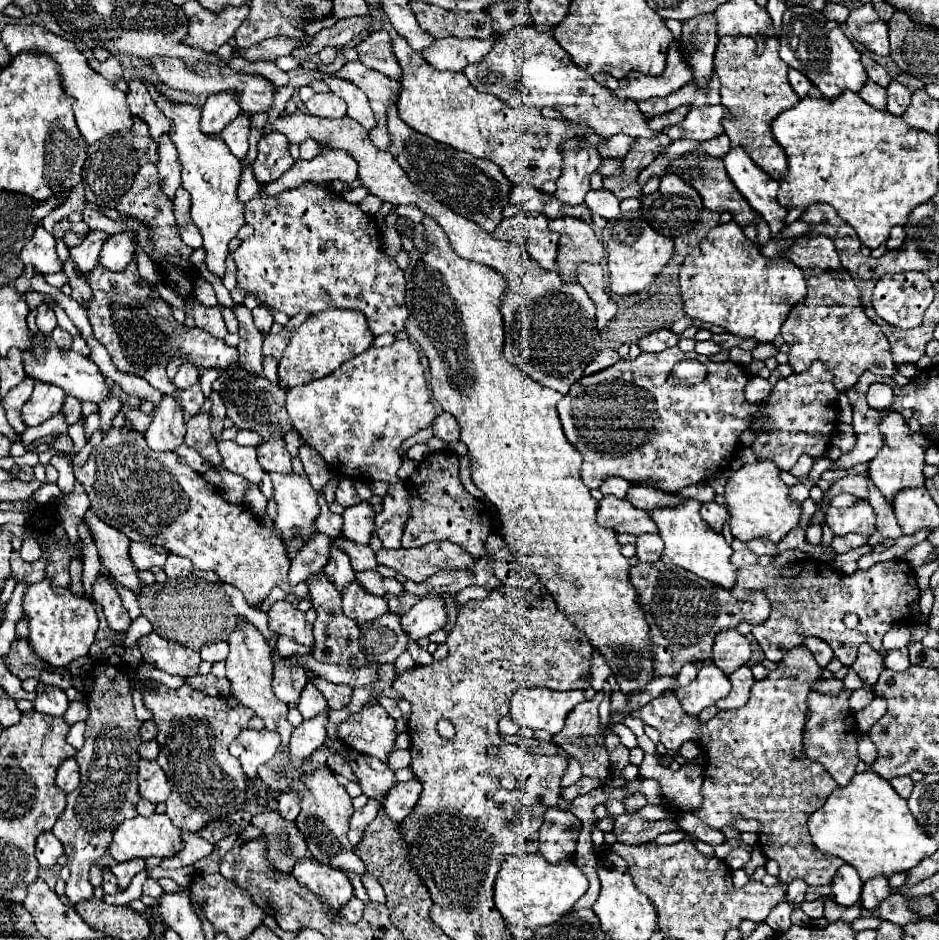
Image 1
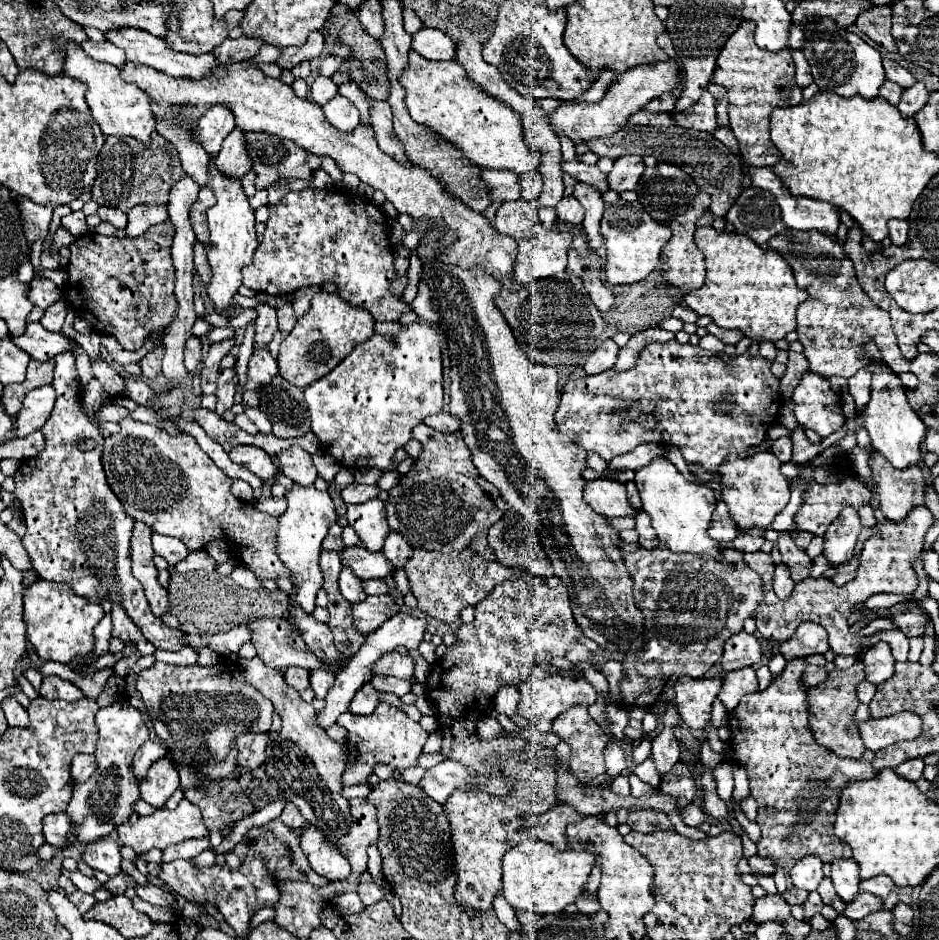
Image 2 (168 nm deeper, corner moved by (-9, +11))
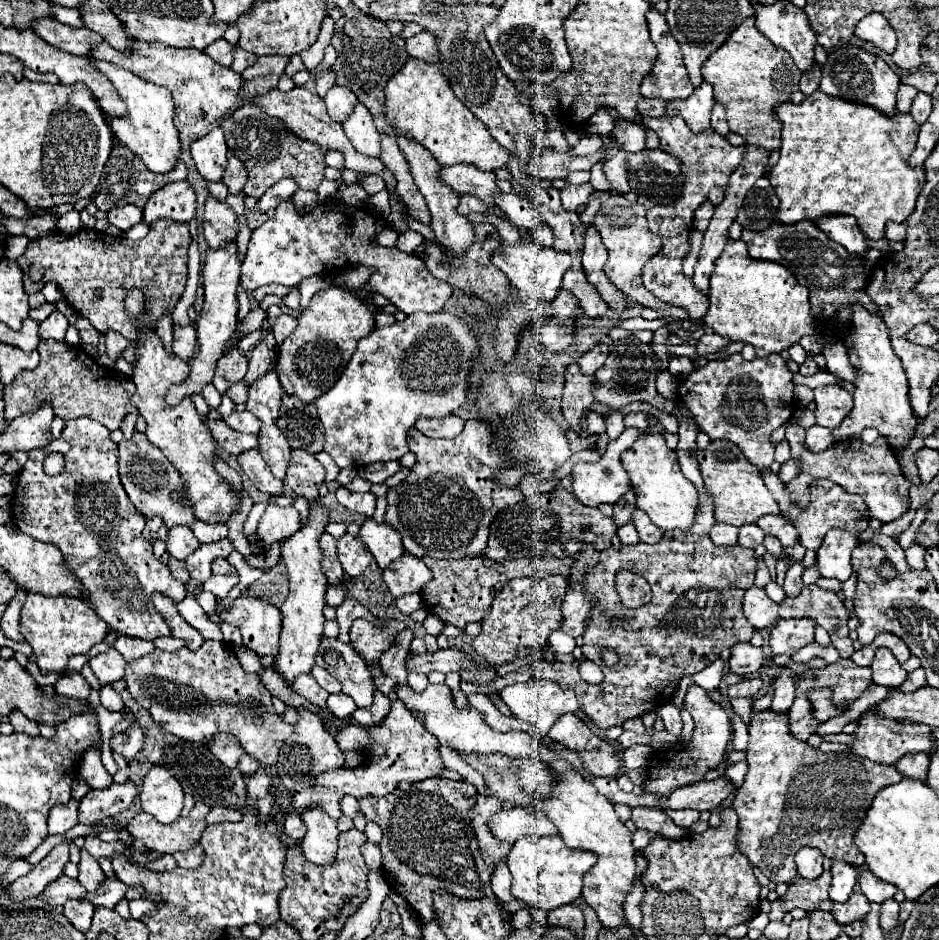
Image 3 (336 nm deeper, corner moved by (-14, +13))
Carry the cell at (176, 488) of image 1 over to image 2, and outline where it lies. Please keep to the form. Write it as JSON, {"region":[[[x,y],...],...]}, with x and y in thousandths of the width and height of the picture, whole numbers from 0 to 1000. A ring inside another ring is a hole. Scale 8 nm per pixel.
{"region":[[[140,444],[129,446],[127,452],[129,452],[129,459],[125,463],[118,463],[112,467],[110,497],[112,497],[112,505],[114,505],[114,512],[120,520],[120,524],[127,529],[127,533],[133,537],[135,546],[144,554],[157,556],[165,567],[193,573],[201,586],[216,584],[227,571],[240,573],[246,590],[252,590],[252,595],[257,593],[259,601],[269,605],[269,610],[274,614],[293,616],[295,612],[308,612],[306,603],[301,603],[299,595],[293,588],[295,550],[278,546],[272,539],[267,539],[265,535],[259,535],[252,529],[248,529],[244,522],[248,510],[242,507],[223,488],[223,484],[210,473],[208,465],[203,465],[195,459],[191,463],[180,463],[180,461],[167,456],[165,452],[146,450]]]}

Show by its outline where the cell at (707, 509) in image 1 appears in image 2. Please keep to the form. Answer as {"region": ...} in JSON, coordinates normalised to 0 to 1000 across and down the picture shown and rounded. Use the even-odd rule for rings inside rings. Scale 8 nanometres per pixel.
{"region":[[[766,533],[761,537],[761,550],[757,550],[757,561],[755,561],[755,569],[761,576],[768,578],[778,578],[785,571],[785,561],[778,554],[778,548],[774,544],[774,537],[770,533]]]}

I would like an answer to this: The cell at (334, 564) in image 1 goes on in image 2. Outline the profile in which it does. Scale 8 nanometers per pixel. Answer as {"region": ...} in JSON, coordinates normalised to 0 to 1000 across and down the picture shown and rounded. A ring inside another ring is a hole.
{"region":[[[365,603],[363,614],[361,614],[361,627],[363,633],[376,644],[376,641],[384,641],[384,637],[389,637],[391,633],[384,627],[384,616],[380,616],[370,603]]]}

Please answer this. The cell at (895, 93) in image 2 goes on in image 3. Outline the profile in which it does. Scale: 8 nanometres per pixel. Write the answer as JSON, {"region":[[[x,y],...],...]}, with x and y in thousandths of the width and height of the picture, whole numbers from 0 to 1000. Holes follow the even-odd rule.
{"region":[[[958,90],[958,93],[956,93],[956,99],[954,99],[954,114],[956,114],[961,120],[967,120],[967,118],[969,118],[969,112],[971,112],[971,105],[976,103],[976,99],[978,99],[976,93]]]}

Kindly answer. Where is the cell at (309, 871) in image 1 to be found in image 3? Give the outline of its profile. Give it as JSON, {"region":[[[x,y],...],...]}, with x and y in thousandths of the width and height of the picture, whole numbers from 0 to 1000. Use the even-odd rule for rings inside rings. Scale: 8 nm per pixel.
{"region":[[[328,861],[322,865],[322,873],[328,882],[322,893],[324,912],[334,920],[354,920],[360,903],[358,871],[349,869],[341,861]]]}

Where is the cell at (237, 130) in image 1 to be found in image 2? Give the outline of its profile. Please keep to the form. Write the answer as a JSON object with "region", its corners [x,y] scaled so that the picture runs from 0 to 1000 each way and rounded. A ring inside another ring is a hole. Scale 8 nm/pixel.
{"region":[[[248,137],[246,144],[242,144],[229,169],[229,178],[237,180],[237,186],[248,190],[257,190],[267,182],[267,169],[261,159],[261,141],[257,137]]]}

